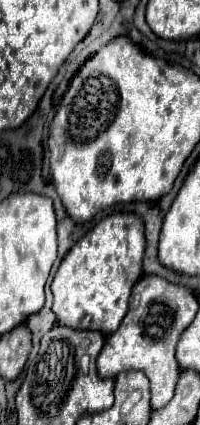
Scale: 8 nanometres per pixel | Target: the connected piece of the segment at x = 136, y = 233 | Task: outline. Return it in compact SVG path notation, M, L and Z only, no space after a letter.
M112 213L100 219L62 259L54 281L52 311L60 325L72 329L114 333L128 313L128 297L134 283L142 277L144 223L134 213Z

